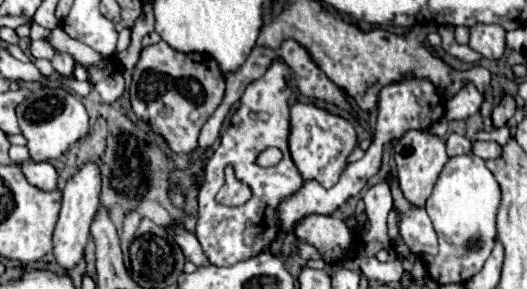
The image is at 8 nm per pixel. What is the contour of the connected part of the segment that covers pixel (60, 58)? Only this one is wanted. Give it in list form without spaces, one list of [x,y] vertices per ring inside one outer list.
[[[59,52],[53,56],[51,64],[63,76],[71,76],[73,74],[73,68],[75,68],[75,60],[69,54],[59,54]]]

